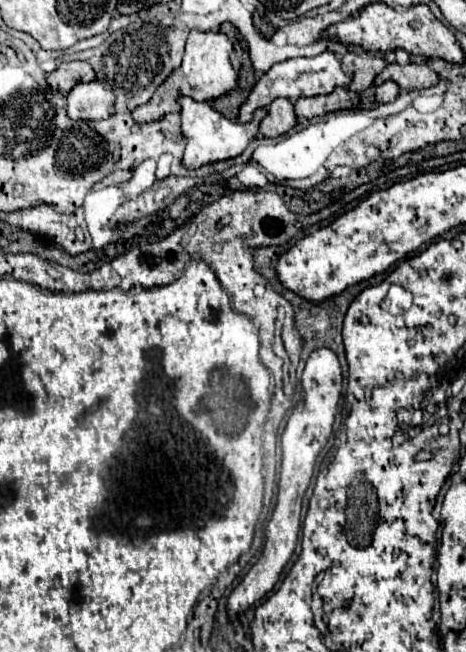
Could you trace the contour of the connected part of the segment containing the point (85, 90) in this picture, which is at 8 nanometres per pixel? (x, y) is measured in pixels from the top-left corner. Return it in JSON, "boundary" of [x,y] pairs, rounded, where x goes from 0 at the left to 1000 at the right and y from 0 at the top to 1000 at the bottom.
{"boundary":[[[210,123],[163,129],[146,144],[146,178],[155,184],[219,184],[245,169],[245,141],[223,138]]]}

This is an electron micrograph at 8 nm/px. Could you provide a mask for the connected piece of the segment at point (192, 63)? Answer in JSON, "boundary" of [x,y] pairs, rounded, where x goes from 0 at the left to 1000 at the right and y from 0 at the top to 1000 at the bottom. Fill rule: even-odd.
{"boundary":[[[412,46],[399,64],[399,80],[395,80],[395,92],[391,101],[382,107],[373,107],[352,129],[343,129],[330,141],[330,147],[296,163],[283,172],[283,181],[292,187],[326,187],[348,181],[361,172],[386,172],[382,163],[382,147],[408,147],[421,156],[446,156],[446,153],[464,153],[468,147],[489,144],[494,138],[502,138],[511,132],[511,117],[494,98],[494,77],[498,77],[498,64],[489,61],[485,52],[472,49],[425,49]]]}

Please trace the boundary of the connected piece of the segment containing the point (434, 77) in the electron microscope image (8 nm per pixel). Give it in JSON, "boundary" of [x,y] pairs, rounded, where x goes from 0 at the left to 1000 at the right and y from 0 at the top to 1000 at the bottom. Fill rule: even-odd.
{"boundary":[[[833,98],[807,120],[803,129],[820,129],[828,123],[845,123],[863,138],[901,138],[901,135],[923,135],[931,129],[940,129],[940,113],[918,104],[914,98]]]}

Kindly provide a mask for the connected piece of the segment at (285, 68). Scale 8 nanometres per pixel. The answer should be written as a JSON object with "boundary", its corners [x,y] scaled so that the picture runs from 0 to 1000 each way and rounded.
{"boundary":[[[695,80],[682,83],[674,89],[622,89],[609,95],[588,98],[541,135],[536,147],[528,150],[528,156],[515,163],[511,172],[511,184],[524,190],[536,184],[536,175],[549,166],[571,166],[584,153],[592,150],[622,150],[627,156],[639,153],[644,147],[682,147],[682,144],[708,144],[717,135],[725,132],[747,132],[751,129],[751,117],[734,110],[730,104],[730,92],[712,83],[712,80]]]}

